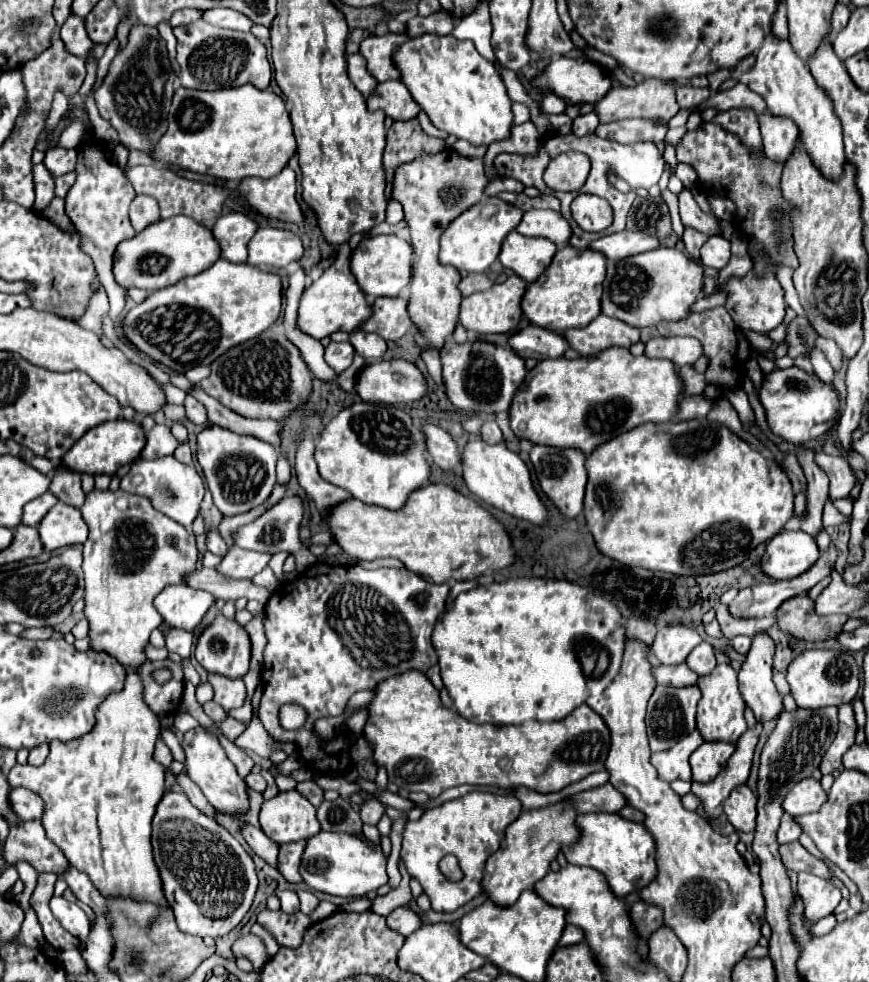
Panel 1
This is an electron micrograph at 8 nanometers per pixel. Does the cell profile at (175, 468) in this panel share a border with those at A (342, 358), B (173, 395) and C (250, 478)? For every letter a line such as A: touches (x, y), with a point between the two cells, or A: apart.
A: apart
B: apart
C: touches (203, 479)

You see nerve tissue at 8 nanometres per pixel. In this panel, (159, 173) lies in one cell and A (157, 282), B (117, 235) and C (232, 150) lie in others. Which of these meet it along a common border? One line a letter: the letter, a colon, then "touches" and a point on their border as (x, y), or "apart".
A: touches (186, 215)
B: touches (131, 185)
C: touches (161, 164)

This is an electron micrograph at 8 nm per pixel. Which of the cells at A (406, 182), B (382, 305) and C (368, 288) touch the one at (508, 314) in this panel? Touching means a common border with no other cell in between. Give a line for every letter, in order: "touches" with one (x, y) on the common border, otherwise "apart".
A: touches (460, 309)
B: apart
C: apart

